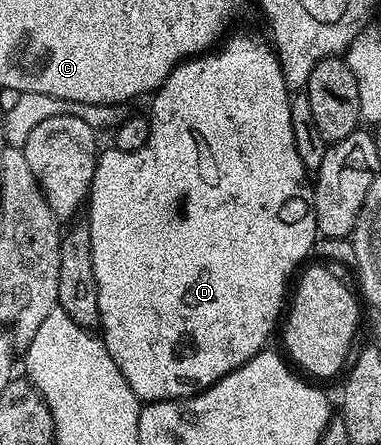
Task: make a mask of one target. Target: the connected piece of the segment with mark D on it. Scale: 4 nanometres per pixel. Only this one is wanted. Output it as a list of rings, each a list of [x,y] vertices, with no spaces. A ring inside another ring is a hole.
[[[238,32],[235,36],[230,34],[213,50],[177,64],[161,88],[153,93],[154,105],[148,111],[150,133],[146,145],[135,152],[103,151],[94,171],[88,197],[88,223],[92,242],[92,266],[96,270],[96,286],[100,298],[100,335],[108,354],[112,354],[112,362],[120,366],[120,374],[124,374],[128,386],[132,386],[139,401],[181,400],[197,396],[199,392],[220,382],[220,378],[224,378],[232,370],[244,366],[244,362],[251,360],[256,353],[263,351],[267,347],[266,339],[274,332],[274,323],[277,320],[279,323],[283,315],[288,285],[296,269],[303,263],[301,260],[306,255],[311,255],[318,236],[312,188],[307,183],[308,173],[293,144],[292,117],[289,114],[292,92],[284,82],[277,51],[263,40],[250,32]]]

